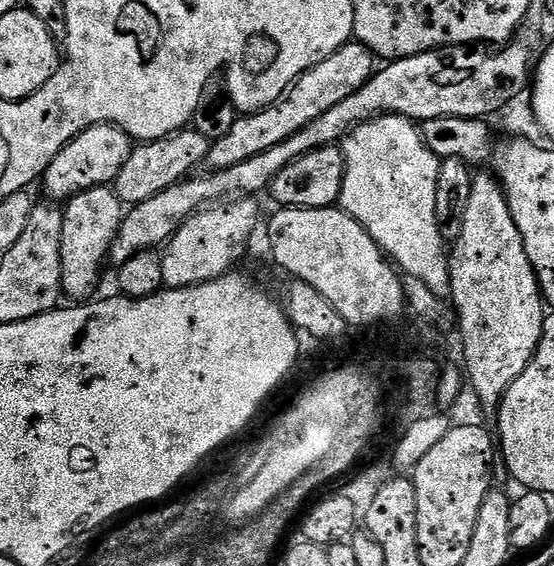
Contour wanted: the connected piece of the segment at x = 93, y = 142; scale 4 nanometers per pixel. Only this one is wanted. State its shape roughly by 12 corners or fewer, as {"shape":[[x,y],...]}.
{"shape":[[86,129],[44,171],[52,202],[111,185],[132,137]]}

